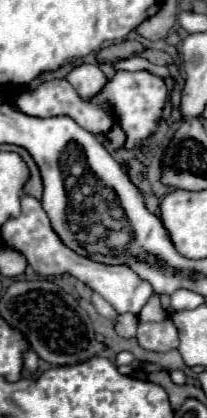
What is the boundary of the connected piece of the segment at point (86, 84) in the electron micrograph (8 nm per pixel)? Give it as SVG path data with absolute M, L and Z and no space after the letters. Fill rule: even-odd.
M82 64L68 74L68 82L74 86L74 90L78 92L78 96L82 100L92 100L96 94L100 94L100 90L108 82L108 78L104 76L104 72L98 66Z

